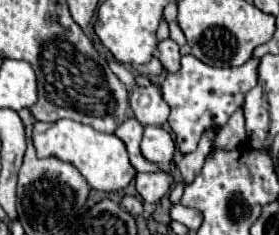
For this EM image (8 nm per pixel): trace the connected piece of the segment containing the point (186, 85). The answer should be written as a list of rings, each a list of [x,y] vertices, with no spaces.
[[[183,56],[181,68],[167,74],[165,82],[161,84],[161,94],[171,106],[169,126],[175,132],[175,144],[181,154],[193,152],[207,130],[223,126],[229,116],[243,106],[245,94],[257,84],[257,62],[257,58],[251,58],[237,68],[213,68],[193,56]]]

